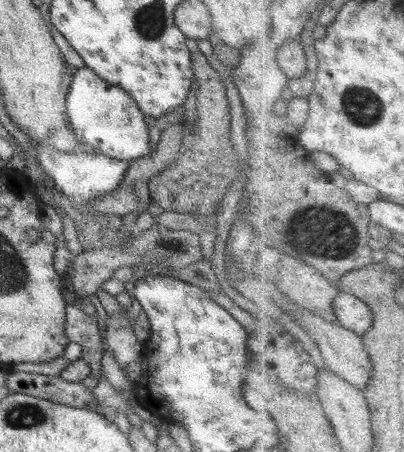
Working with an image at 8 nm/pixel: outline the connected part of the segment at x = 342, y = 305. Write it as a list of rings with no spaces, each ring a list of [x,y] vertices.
[[[342,292],[334,302],[341,324],[360,335],[368,333],[375,324],[376,312],[365,300]]]

